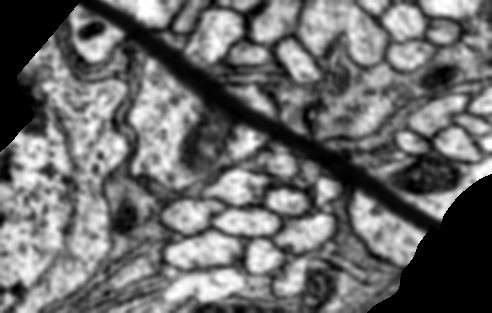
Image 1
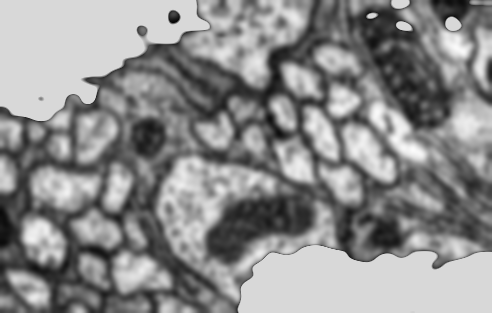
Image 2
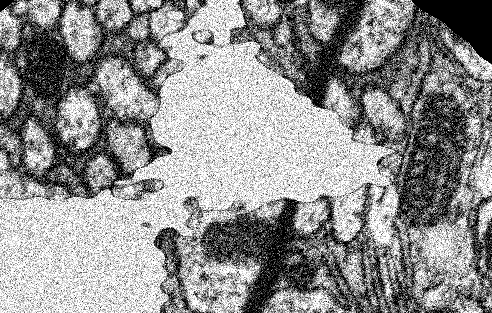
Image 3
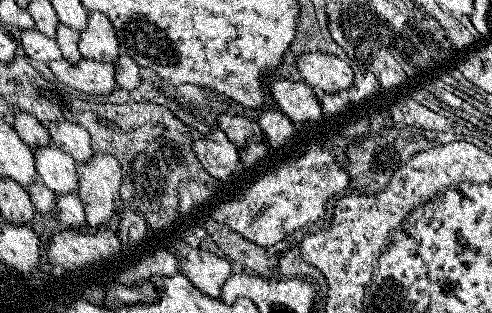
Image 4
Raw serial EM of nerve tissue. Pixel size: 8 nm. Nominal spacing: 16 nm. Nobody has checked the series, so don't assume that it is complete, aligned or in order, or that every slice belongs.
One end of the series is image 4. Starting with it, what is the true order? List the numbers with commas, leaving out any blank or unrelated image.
4, 1, 2, 3

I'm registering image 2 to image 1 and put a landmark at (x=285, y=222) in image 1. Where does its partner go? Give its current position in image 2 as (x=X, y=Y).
(x=302, y=103)

